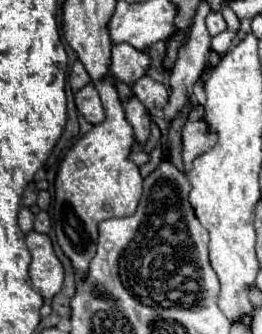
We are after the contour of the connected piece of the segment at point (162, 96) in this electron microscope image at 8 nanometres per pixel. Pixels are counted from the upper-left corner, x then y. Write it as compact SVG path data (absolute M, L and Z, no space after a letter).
M142 76L132 84L132 94L148 108L152 110L154 106L164 106L168 102L168 88L150 76Z

